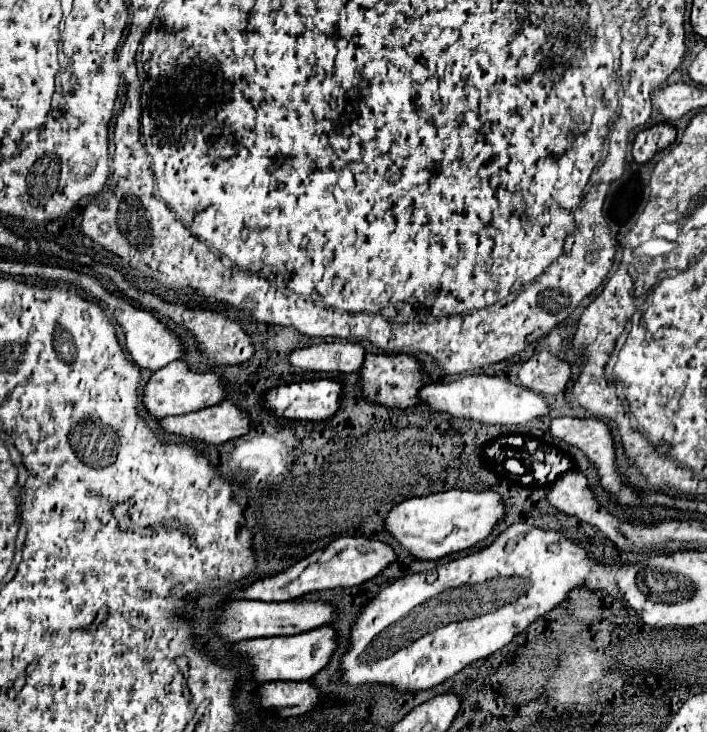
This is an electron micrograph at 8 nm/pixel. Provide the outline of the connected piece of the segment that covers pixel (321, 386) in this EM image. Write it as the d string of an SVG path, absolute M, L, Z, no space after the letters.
M337 379L301 381L271 389L265 395L267 407L273 407L277 417L327 421L339 411L343 383Z

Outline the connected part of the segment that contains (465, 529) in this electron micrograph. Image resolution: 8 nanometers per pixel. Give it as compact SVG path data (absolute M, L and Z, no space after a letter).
M441 491L427 497L405 499L395 505L385 519L385 529L401 543L401 547L417 559L441 559L457 551L465 551L489 537L503 523L505 503L495 491Z

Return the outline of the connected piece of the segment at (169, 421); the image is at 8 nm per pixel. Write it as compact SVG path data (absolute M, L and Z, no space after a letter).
M221 401L219 405L205 407L195 413L165 417L159 421L159 425L169 433L219 445L229 439L245 435L253 421L249 413L239 409L239 405L231 401Z

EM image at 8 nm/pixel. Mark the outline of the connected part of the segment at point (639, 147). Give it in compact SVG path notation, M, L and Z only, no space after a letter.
M659 123L649 129L643 129L633 143L633 159L637 163L647 163L655 153L667 149L677 137L677 131L671 123Z

